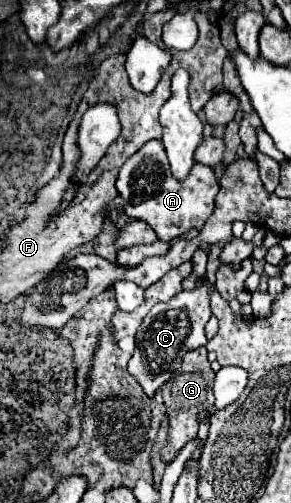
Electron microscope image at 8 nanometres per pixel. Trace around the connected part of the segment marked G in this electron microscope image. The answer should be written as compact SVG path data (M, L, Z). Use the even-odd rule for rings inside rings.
M199 347L191 353L187 353L187 357L183 359L181 371L167 383L163 385L161 393L163 393L163 401L167 407L167 415L169 415L169 437L167 437L167 445L161 447L159 455L163 463L171 463L179 451L197 437L199 431L199 423L197 423L197 413L203 409L211 409L214 405L215 398L213 395L213 382L215 373L211 369L211 363L207 361L207 349Z

